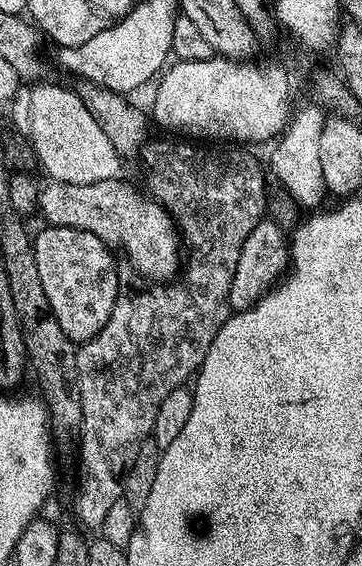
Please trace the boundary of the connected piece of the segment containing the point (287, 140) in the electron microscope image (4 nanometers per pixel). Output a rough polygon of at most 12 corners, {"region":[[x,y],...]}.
{"region":[[320,105],[294,112],[269,171],[298,204],[327,197]]}

